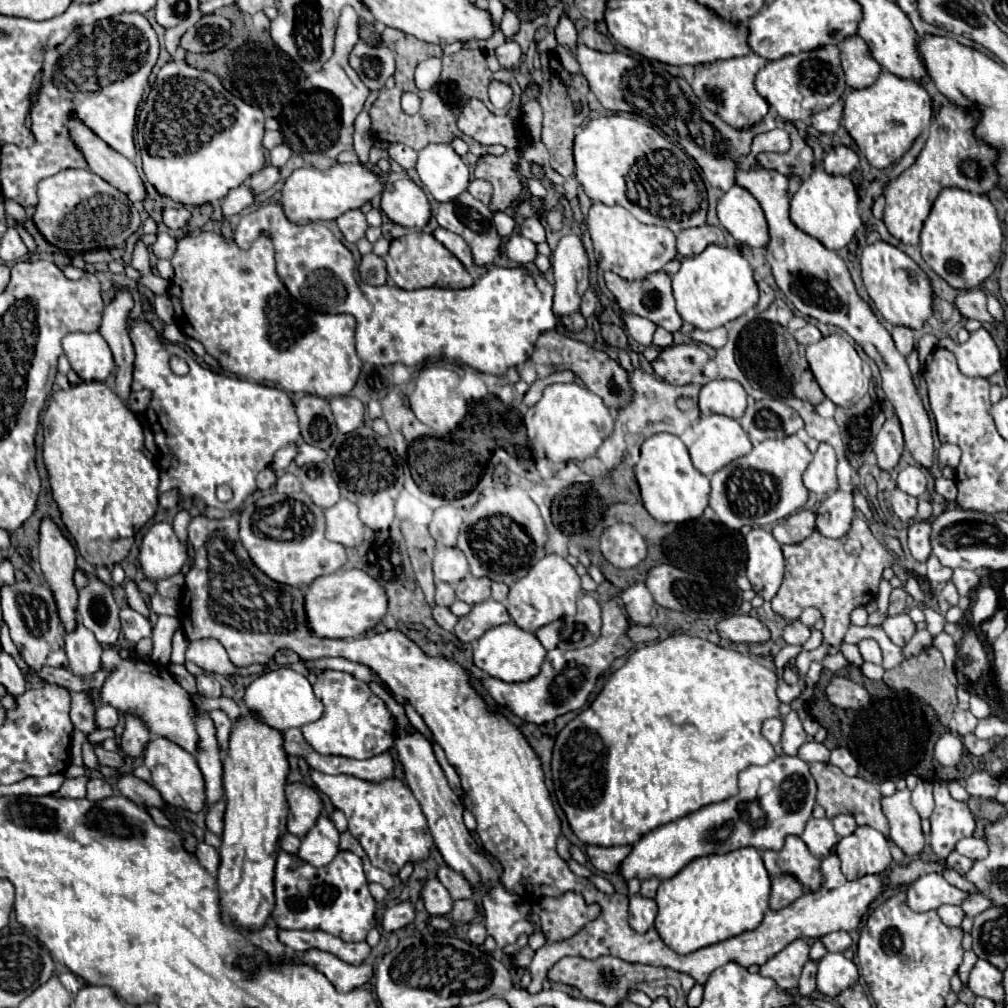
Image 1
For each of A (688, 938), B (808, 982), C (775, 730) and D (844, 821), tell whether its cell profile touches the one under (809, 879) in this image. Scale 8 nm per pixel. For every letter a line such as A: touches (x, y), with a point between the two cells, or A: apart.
A: touches (764, 866)
B: apart
C: apart
D: apart

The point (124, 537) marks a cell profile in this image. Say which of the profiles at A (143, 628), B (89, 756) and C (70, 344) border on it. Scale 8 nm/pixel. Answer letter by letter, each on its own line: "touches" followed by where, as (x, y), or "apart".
A: apart
B: apart
C: touches (94, 380)

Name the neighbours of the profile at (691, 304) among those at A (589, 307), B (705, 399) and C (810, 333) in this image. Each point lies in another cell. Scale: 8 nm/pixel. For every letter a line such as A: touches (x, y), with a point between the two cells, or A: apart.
A: apart
B: apart
C: apart

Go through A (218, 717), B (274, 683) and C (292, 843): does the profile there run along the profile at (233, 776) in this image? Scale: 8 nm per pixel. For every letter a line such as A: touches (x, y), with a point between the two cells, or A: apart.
A: touches (228, 739)
B: touches (264, 721)
C: touches (280, 839)

